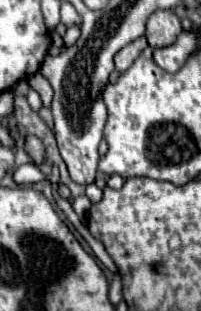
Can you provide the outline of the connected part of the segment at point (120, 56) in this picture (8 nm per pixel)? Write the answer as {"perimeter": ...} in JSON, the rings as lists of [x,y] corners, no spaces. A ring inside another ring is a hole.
{"perimeter":[[[140,37],[140,39],[136,39],[136,41],[128,43],[124,49],[120,49],[120,51],[116,53],[116,57],[114,57],[115,67],[109,76],[109,82],[115,83],[118,77],[120,77],[120,73],[124,73],[146,47],[148,47],[146,37]]]}

